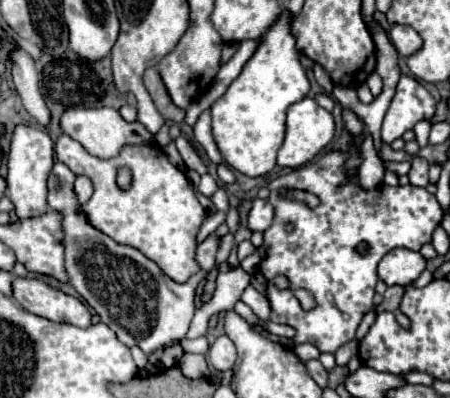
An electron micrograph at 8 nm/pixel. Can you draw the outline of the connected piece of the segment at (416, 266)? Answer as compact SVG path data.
M393 249L379 263L379 279L387 285L409 285L425 269L425 257L411 249Z

